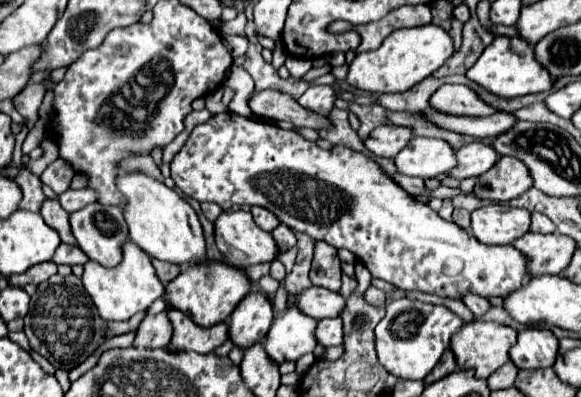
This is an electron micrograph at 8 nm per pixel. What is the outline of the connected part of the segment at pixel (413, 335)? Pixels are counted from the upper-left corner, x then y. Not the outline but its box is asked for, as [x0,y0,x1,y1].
[375,298,463,380]

